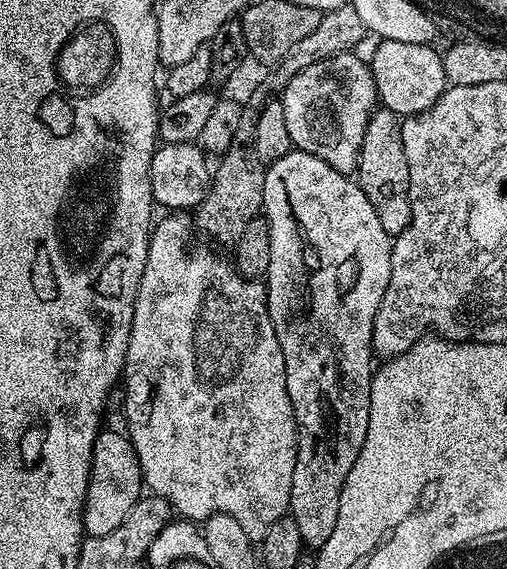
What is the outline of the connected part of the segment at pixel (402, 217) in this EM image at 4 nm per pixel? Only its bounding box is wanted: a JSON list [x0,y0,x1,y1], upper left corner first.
[354,110,412,236]

